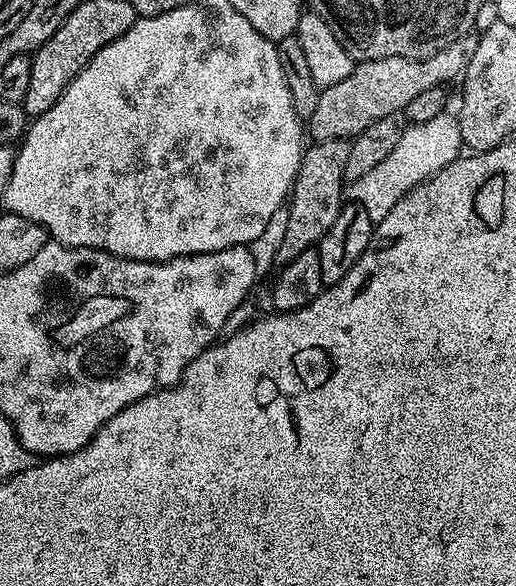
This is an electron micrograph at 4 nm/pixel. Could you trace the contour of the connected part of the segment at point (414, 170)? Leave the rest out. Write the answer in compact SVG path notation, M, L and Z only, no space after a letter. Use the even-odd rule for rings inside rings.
M442 112L428 122L407 124L399 132L396 147L392 147L388 159L372 167L368 175L360 175L360 179L353 181L348 189L349 196L351 193L354 196L351 198L357 205L364 207L364 211L368 211L374 222L380 222L384 215L388 215L388 211L392 211L392 207L396 207L396 203L400 203L400 199L404 199L404 195L408 195L408 191L448 167L448 163L459 157L463 149L458 118L449 112Z

